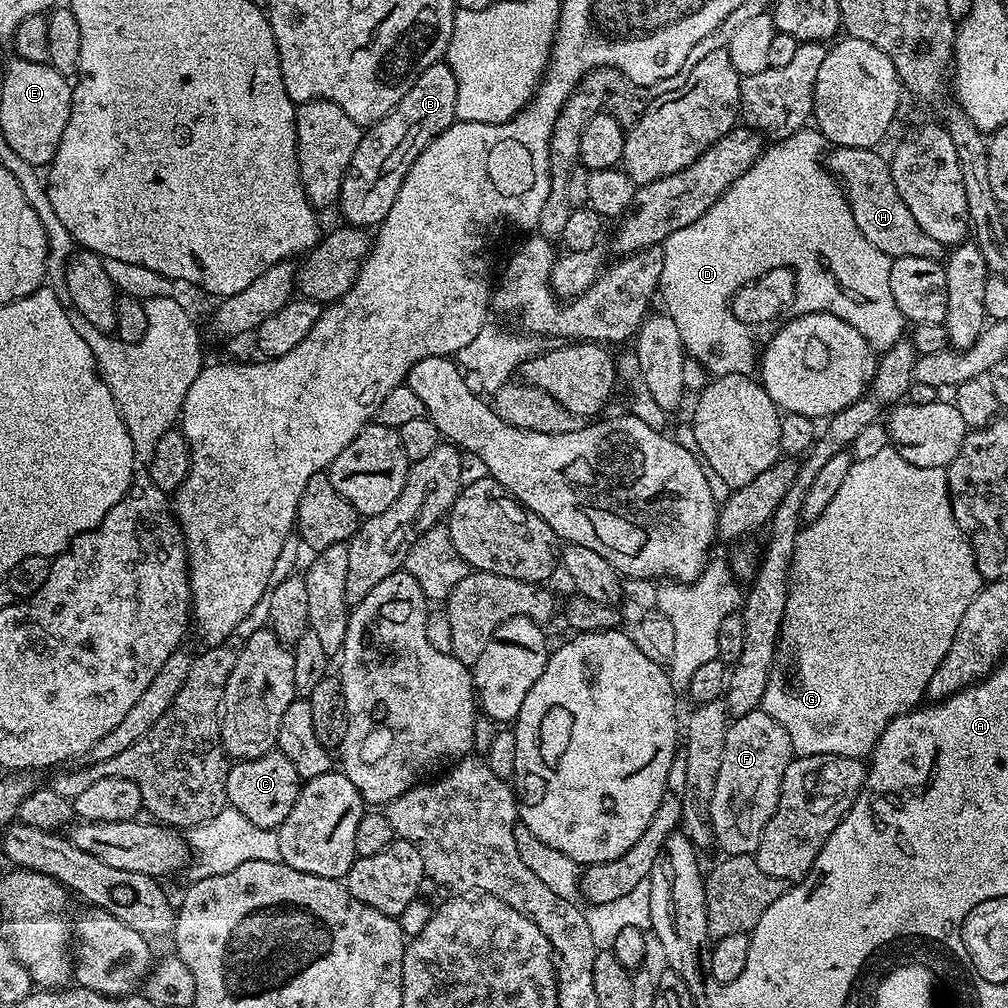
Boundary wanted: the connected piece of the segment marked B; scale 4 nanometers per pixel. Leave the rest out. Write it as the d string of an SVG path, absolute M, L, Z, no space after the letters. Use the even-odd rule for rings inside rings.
M446 62L432 64L422 70L398 106L361 135L358 150L354 150L354 158L350 158L350 166L344 175L338 201L338 209L349 225L368 230L379 226L386 214L390 214L390 206L394 206L394 198L398 198L398 190L418 154L430 141L438 138L442 130L456 123L457 102L458 82L454 70L450 70Z

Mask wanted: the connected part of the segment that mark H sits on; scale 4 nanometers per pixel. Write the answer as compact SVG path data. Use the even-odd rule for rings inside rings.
M833 147L826 156L826 167L839 180L854 220L858 222L862 234L866 234L866 242L870 242L870 246L878 246L882 254L893 260L930 258L943 261L946 256L945 245L934 242L934 238L930 238L930 234L918 226L906 202L902 202L898 186L894 186L891 163L885 157L883 160L878 153L876 148Z

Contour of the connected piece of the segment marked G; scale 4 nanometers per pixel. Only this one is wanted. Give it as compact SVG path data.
M892 446L877 448L874 458L856 460L838 494L830 501L830 506L822 510L815 520L805 523L796 536L796 549L790 565L790 583L784 622L780 626L779 651L788 659L788 664L796 668L787 676L780 670L773 671L766 686L766 694L762 698L760 708L786 734L790 734L790 746L796 756L813 756L814 754L834 754L855 760L871 757L872 748L878 742L882 730L895 716L911 712L925 699L930 678L934 678L934 670L946 658L946 650L950 650L950 642L954 642L954 630L958 630L958 622L962 622L962 614L966 614L966 606L974 602L982 587L980 571L972 553L972 544L958 526L952 513L952 499L948 497L948 473L942 468L923 468L914 466L902 458L902 454Z

